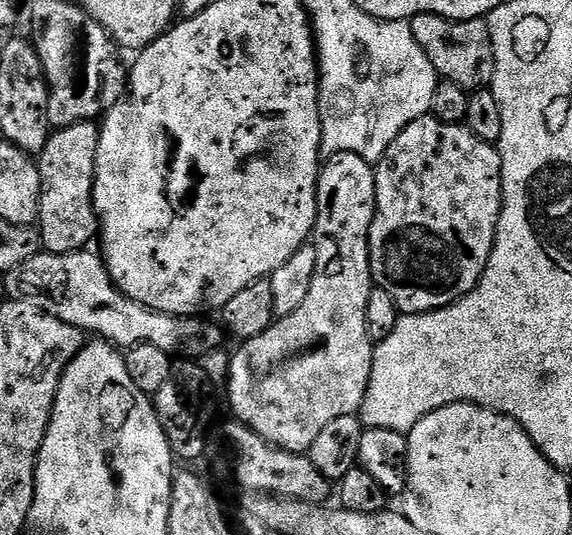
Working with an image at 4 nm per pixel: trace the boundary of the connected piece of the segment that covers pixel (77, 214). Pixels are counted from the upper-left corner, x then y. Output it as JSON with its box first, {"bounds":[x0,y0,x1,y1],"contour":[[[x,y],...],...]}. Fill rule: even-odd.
{"bounds":[38,121,100,253],"contour":[[[83,121],[65,129],[57,129],[49,136],[44,150],[38,155],[42,195],[40,196],[40,244],[49,253],[79,253],[87,250],[88,245],[98,233],[98,218],[92,202],[94,179],[96,178],[96,152],[100,138],[100,125]]]}

